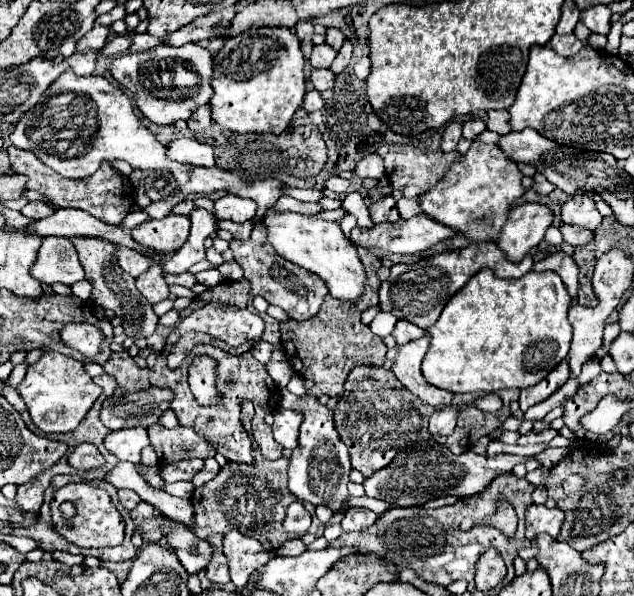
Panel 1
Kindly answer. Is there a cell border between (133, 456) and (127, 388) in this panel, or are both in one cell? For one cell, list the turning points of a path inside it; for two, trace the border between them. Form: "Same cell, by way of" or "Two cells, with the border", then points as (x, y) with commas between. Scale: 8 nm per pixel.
Two cells, with the border (109, 431), (123, 430), (126, 428), (135, 427), (144, 427), (147, 429)

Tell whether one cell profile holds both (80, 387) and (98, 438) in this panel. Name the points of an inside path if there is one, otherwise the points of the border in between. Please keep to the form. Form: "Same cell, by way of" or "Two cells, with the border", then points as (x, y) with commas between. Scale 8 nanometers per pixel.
Two cells, with the border (53, 434), (75, 430), (78, 424), (86, 417), (88, 410), (94, 405), (94, 402), (102, 396)

